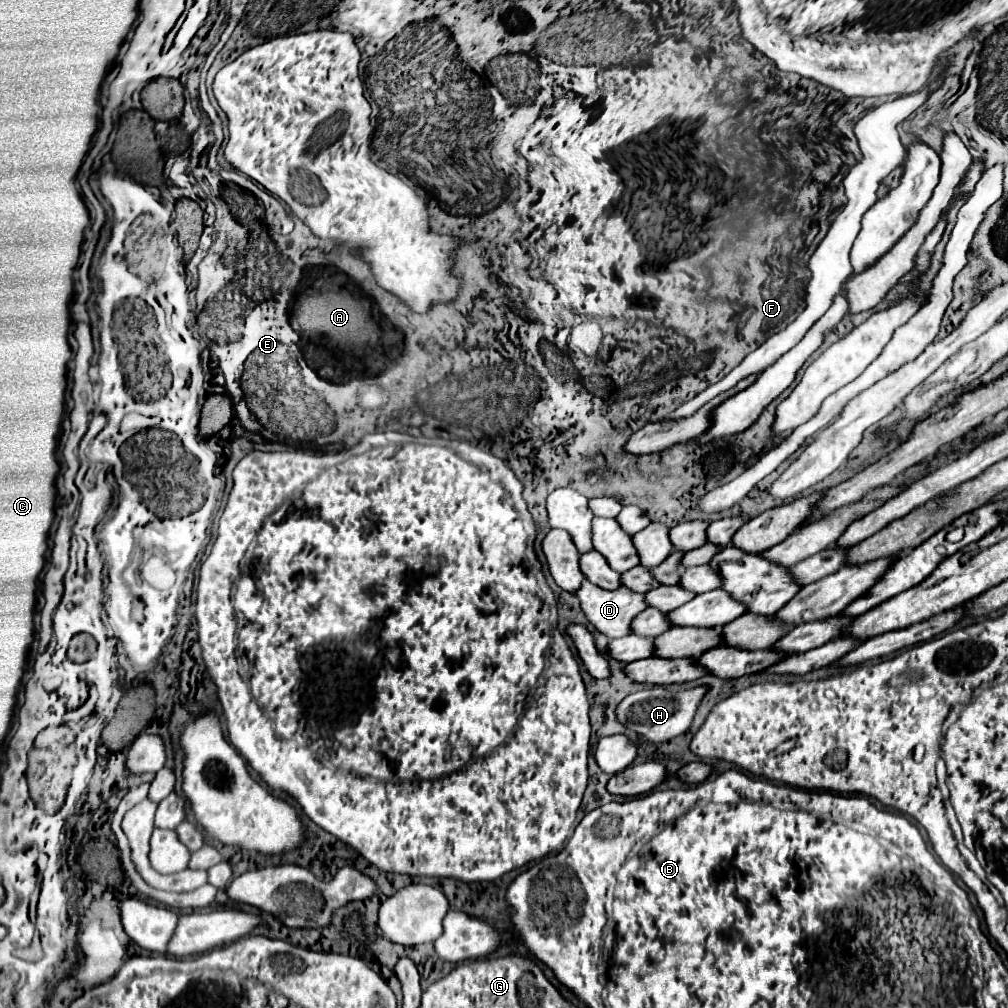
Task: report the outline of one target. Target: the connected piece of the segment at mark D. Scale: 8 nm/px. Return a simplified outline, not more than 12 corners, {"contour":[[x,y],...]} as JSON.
{"contour":[[583,580],[573,594],[607,638],[631,634],[647,608],[643,594]]}

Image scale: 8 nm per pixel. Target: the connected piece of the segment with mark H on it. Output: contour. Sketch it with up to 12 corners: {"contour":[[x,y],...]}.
{"contour":[[651,686],[615,714],[653,744],[687,732],[705,688]]}

